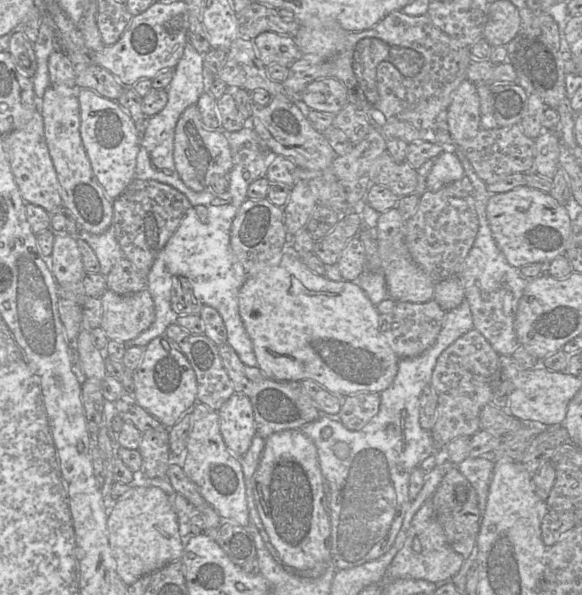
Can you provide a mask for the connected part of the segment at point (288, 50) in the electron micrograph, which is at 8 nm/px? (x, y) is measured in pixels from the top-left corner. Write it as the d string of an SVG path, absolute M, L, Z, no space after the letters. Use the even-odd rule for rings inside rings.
M271 31L260 33L253 39L253 44L265 66L279 64L289 68L301 55L294 38Z

